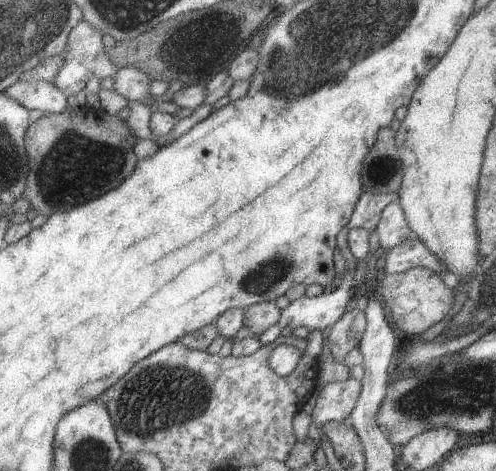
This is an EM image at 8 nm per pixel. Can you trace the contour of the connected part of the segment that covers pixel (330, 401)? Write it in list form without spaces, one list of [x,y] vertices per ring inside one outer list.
[[[353,378],[326,384],[318,394],[312,414],[313,422],[322,428],[328,422],[342,423],[350,420],[364,388],[363,380]]]

